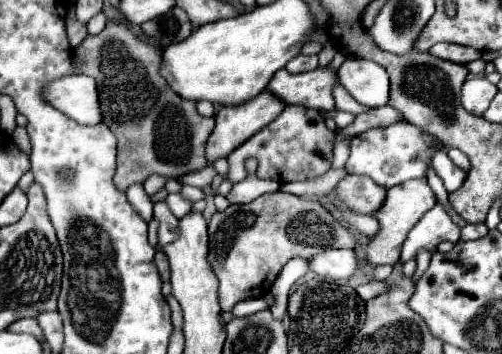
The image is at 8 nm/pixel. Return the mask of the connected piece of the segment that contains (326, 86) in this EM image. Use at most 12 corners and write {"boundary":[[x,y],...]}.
{"boundary":[[284,68],[268,90],[286,104],[332,110],[338,72]]}

